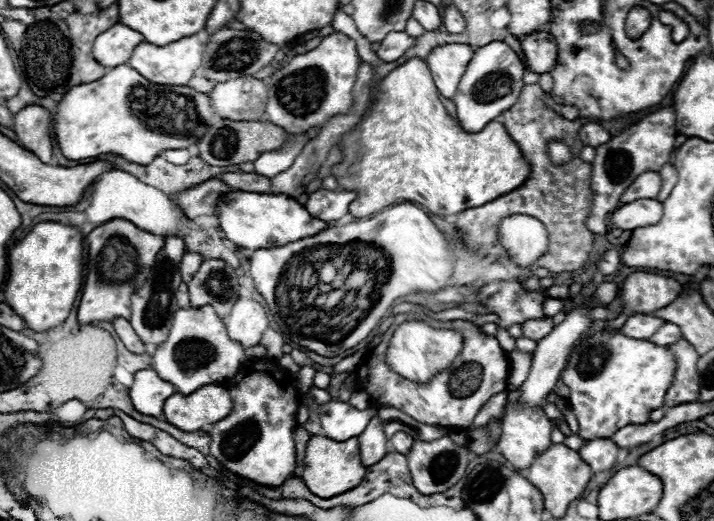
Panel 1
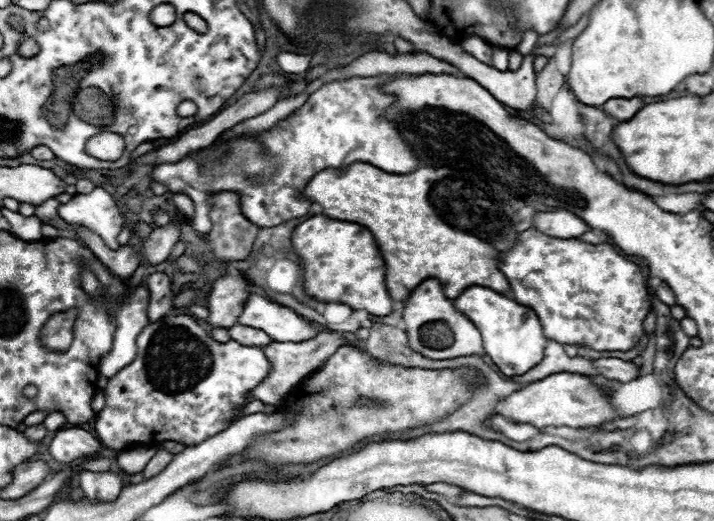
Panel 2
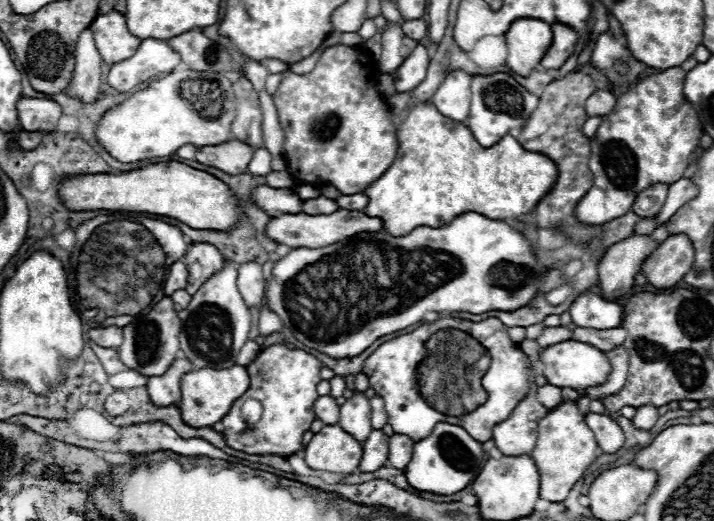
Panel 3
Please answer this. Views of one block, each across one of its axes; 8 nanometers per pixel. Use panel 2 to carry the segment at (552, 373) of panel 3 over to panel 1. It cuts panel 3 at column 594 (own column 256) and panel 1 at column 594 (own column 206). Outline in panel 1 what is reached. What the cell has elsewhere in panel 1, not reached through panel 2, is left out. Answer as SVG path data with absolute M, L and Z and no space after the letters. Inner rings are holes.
M618 330L586 336L572 350L562 372L562 380L570 388L570 406L580 422L578 434L584 440L610 438L628 424L648 422L650 412L662 406L674 378L674 368L672 352L648 340L628 338Z

